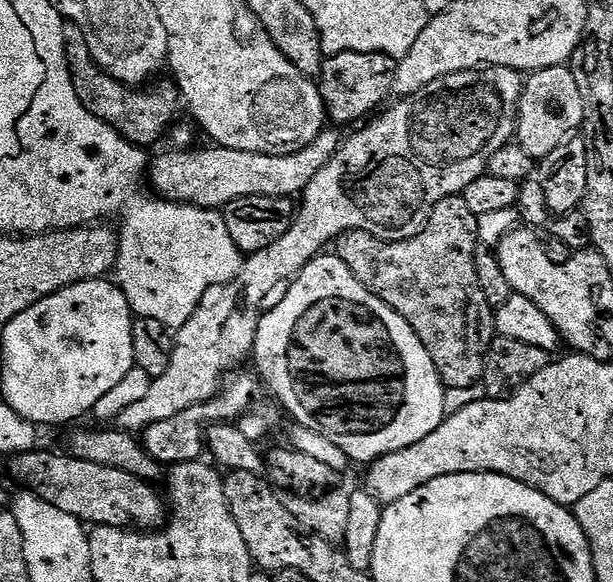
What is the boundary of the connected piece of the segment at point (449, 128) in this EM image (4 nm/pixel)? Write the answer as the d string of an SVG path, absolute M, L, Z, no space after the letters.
M478 68L475 72L447 74L431 82L431 86L423 86L423 90L398 99L398 104L390 112L382 111L364 126L358 127L358 132L342 143L331 162L327 162L327 166L311 178L299 197L293 224L283 238L279 238L279 242L271 242L267 250L252 253L231 282L211 286L211 290L203 294L195 314L187 318L182 328L176 329L167 370L162 377L153 377L151 390L147 390L147 395L140 402L127 406L127 410L117 416L116 427L140 434L147 426L163 422L163 418L175 418L175 414L183 414L183 410L217 395L227 374L240 369L244 365L241 363L252 357L261 317L278 299L282 289L344 232L366 232L380 240L406 240L419 234L434 206L448 196L462 195L471 182L486 175L491 154L495 154L495 150L503 150L503 146L514 139L522 87L522 73L510 68Z

